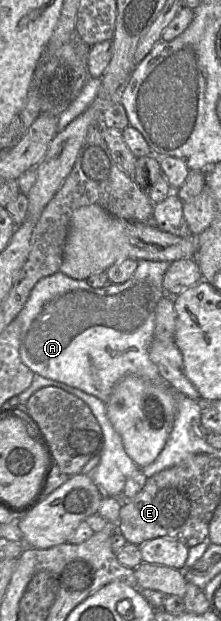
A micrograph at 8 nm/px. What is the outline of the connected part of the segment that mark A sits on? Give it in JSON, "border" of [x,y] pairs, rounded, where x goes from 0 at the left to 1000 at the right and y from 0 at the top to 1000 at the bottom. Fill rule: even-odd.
{"border":[[[624,419],[584,451],[548,457],[489,456],[457,464],[421,464],[389,451],[321,448],[271,436],[181,449],[72,509],[90,523],[86,570],[104,586],[199,609],[348,625],[475,651],[516,622],[570,604],[638,607],[783,630],[674,576],[674,559],[697,546],[701,499],[719,483],[751,475],[738,448],[769,424]]]}

